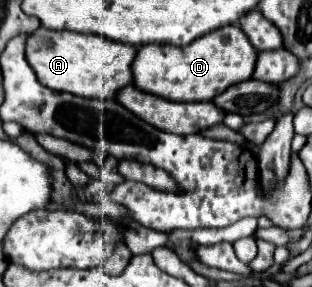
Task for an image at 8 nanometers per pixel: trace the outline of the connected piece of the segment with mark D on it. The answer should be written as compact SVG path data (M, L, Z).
M232 24L232 28L200 36L200 40L184 48L164 48L164 44L138 46L136 60L132 62L132 78L136 88L172 102L210 102L212 96L218 96L228 86L252 78L254 64L256 50L242 28Z

